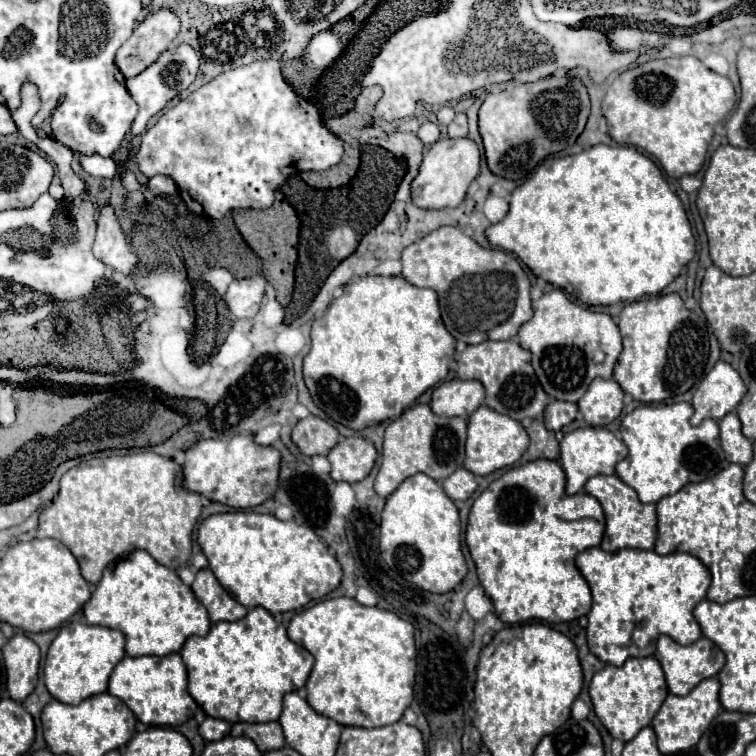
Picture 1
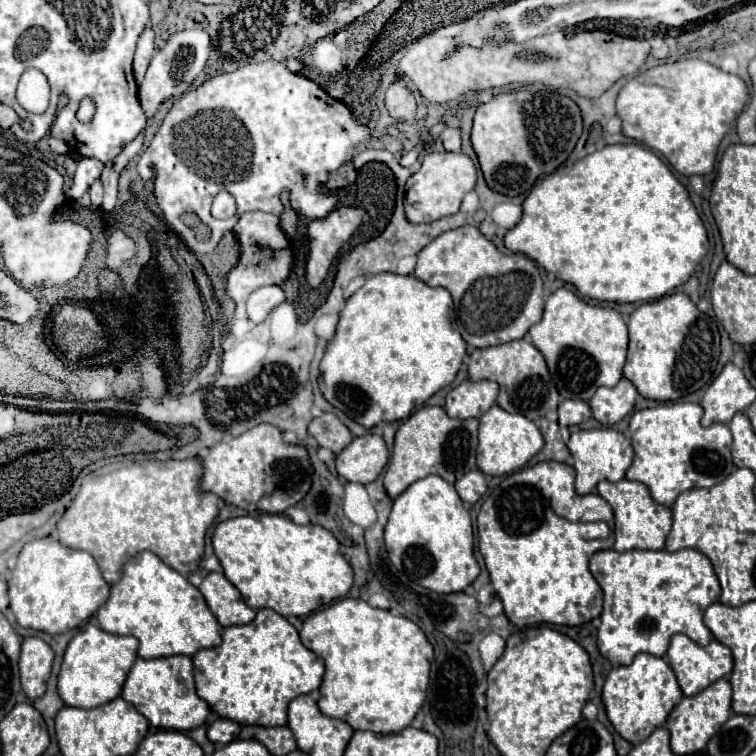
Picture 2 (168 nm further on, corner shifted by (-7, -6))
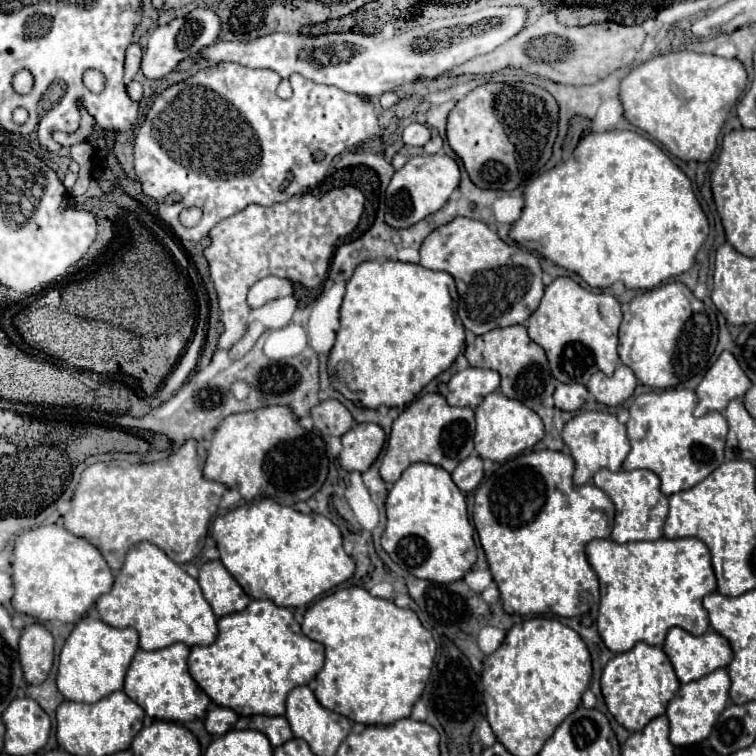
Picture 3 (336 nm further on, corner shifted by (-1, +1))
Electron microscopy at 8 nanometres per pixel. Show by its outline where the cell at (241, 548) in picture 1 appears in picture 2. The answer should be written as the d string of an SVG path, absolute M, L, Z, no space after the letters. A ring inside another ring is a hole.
M281 514L239 516L219 522L213 532L213 550L223 566L225 578L241 592L247 606L253 610L273 608L281 616L307 616L323 604L343 598L353 584L353 570L339 552L335 536L321 526L299 526Z

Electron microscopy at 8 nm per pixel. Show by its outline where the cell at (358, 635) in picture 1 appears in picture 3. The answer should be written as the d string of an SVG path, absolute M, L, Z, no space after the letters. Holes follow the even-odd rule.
M347 587L315 601L307 609L301 629L309 639L325 645L325 665L317 675L315 689L315 697L325 709L365 725L391 725L411 715L415 701L429 681L437 651L433 635L421 625L413 609L403 609L389 599L373 597L363 587Z

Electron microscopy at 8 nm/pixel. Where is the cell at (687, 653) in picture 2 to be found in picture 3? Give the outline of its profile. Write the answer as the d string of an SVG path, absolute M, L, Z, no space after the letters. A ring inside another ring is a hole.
M673 627L667 633L667 639L665 639L663 649L669 655L669 659L671 659L673 667L675 667L675 673L677 673L677 677L679 677L681 683L697 681L697 679L709 675L711 671L715 671L719 667L727 667L731 663L731 659L733 659L733 651L731 651L729 641L723 635L719 635L717 631L713 631L713 629L709 629L707 633L703 633L699 637L693 637L685 629Z

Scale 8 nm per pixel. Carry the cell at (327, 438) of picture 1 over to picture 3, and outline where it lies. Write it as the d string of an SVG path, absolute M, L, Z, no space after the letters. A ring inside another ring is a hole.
M327 399L321 401L317 407L313 407L311 417L315 421L315 429L323 435L335 435L341 437L353 427L353 417L349 409L339 403L337 399Z

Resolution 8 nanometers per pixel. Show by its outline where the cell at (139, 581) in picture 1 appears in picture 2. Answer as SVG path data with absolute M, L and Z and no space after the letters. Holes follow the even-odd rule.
M139 552L131 560L125 562L121 570L121 580L111 586L109 600L99 608L97 612L99 626L105 632L111 634L129 634L139 640L139 656L141 658L165 658L175 654L187 654L193 656L201 648L219 646L221 642L221 626L209 606L205 604L205 598L201 592L179 572L169 568L161 558L157 558L153 552Z

